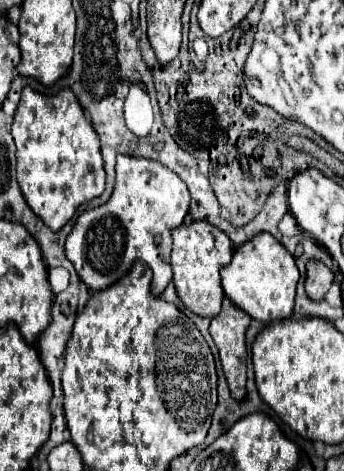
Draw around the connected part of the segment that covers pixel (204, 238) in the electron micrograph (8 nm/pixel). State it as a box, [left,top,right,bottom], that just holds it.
[172,221,234,317]

